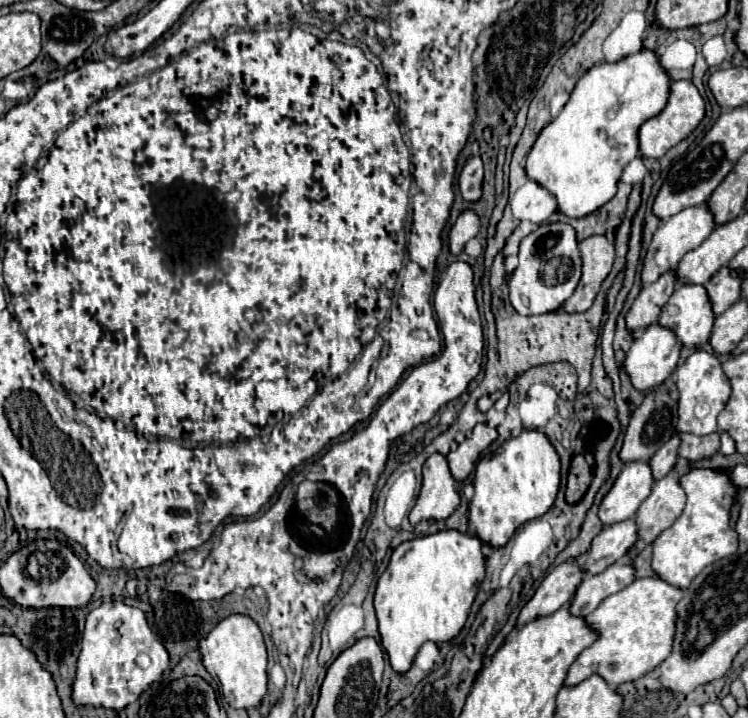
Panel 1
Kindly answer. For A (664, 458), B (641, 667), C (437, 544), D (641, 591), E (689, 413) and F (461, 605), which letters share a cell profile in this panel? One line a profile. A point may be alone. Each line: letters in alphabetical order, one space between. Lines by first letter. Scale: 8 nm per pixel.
A
B D
C F
E

